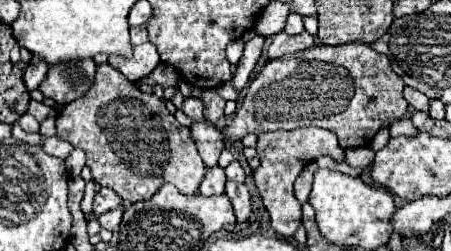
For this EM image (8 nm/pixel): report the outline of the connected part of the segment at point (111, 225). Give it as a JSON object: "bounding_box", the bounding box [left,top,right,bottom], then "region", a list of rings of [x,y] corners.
{"bounding_box":[98,205,124,229],"region":[[[120,205],[118,209],[114,209],[114,211],[108,211],[108,213],[104,213],[104,215],[100,215],[98,217],[98,221],[100,221],[100,225],[104,227],[104,229],[116,229],[118,225],[120,225],[120,221],[122,221],[122,213],[124,213],[124,205]]]}

